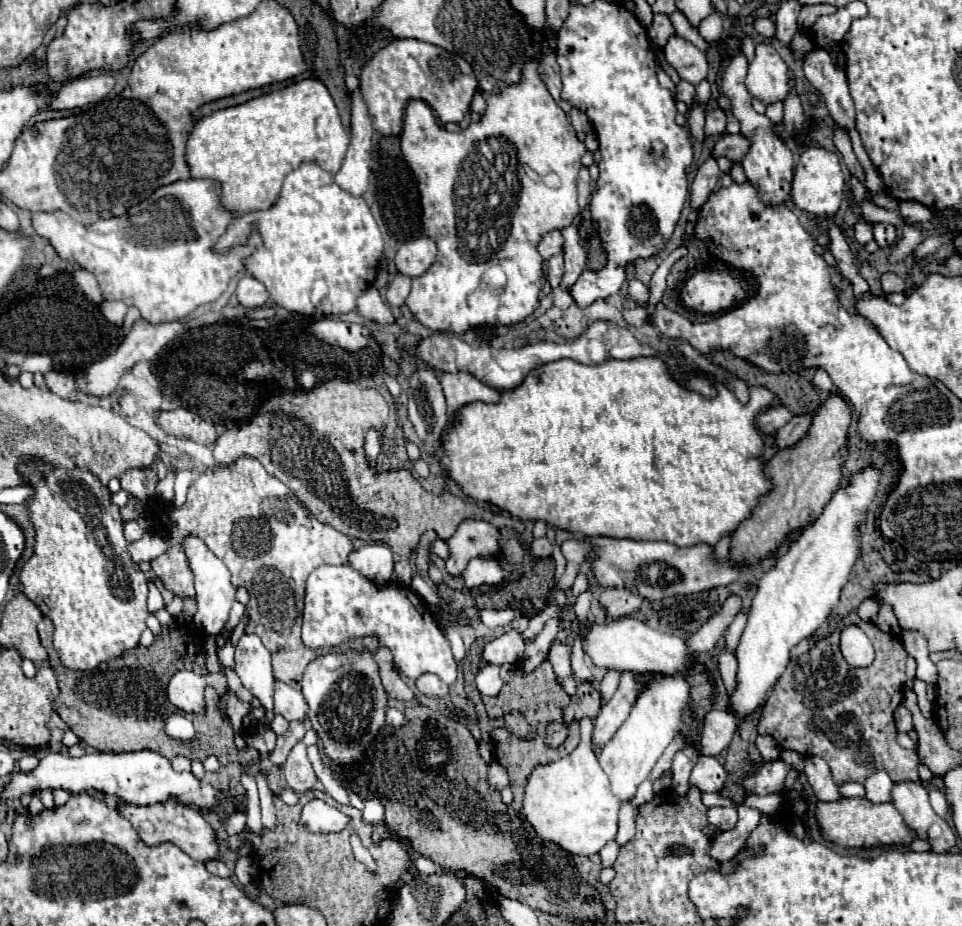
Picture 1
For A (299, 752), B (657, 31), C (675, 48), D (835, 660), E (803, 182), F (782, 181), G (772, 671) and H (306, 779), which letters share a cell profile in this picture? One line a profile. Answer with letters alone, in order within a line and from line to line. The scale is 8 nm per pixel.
A H
B
C
D
E
F
G

